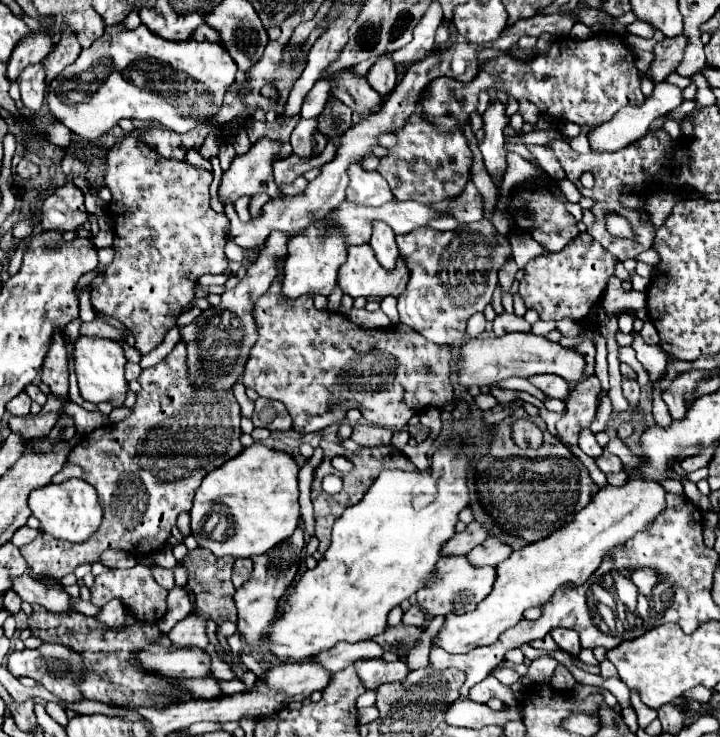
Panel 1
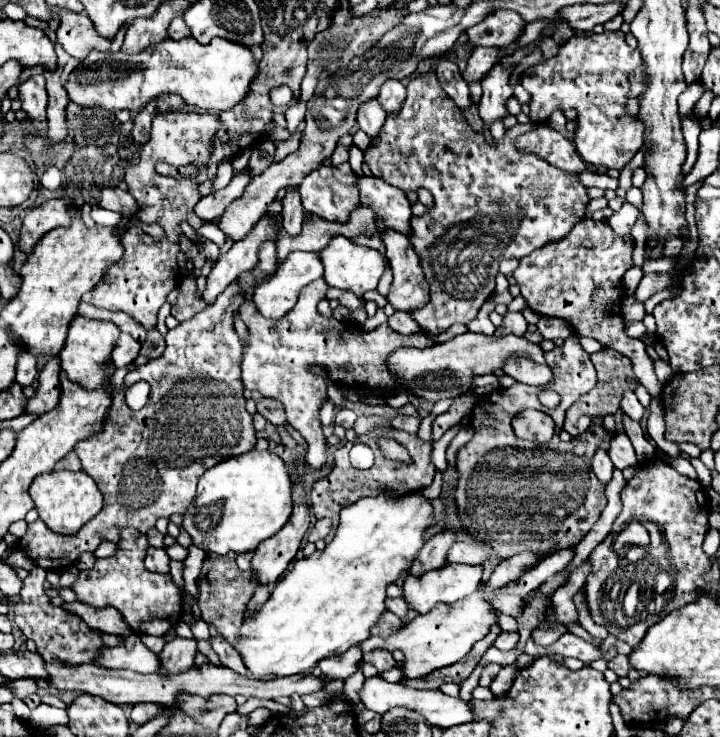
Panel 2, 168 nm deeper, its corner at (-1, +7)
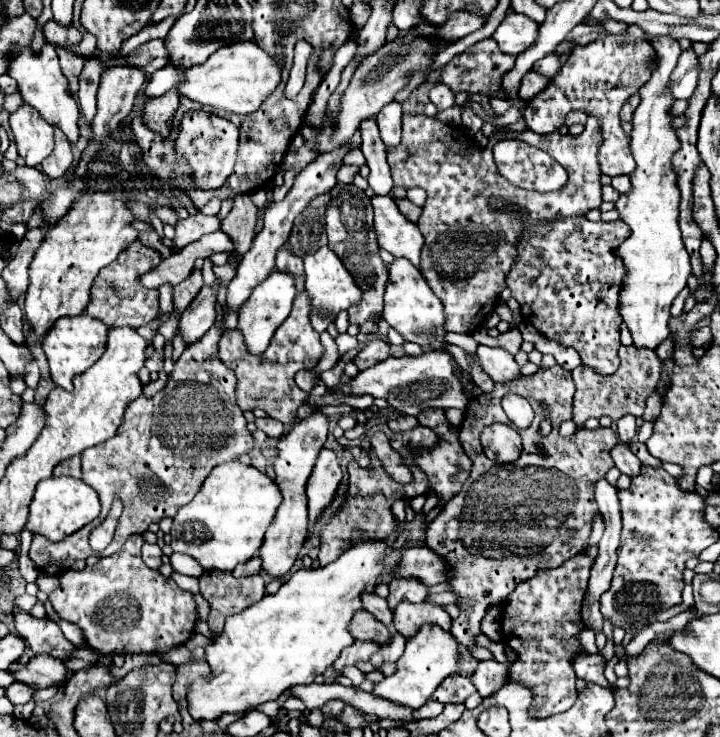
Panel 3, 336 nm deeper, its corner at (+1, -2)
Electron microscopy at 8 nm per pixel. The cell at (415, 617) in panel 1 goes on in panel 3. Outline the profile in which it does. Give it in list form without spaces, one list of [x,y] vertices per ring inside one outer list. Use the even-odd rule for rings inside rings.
[[[363,592],[361,594],[361,600],[363,600],[363,608],[373,614],[373,618],[381,620],[385,626],[391,626],[393,624],[393,612],[391,608],[387,606],[387,600],[377,596],[375,592]]]

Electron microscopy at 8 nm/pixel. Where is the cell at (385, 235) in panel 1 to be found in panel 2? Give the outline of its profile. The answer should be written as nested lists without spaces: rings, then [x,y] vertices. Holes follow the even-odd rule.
[[[387,227],[381,233],[381,241],[385,245],[385,255],[389,257],[393,271],[393,283],[387,301],[399,311],[423,307],[423,303],[429,299],[429,287],[407,235],[391,231]]]

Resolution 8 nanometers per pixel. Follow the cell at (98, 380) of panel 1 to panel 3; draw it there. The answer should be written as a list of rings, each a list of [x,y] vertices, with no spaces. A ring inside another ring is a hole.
[[[87,314],[57,320],[41,342],[49,368],[51,368],[51,380],[61,388],[71,390],[71,380],[77,374],[85,372],[89,366],[93,366],[101,358],[101,352],[105,350],[107,332],[109,332],[109,328],[105,324],[101,324],[101,320],[95,320]]]

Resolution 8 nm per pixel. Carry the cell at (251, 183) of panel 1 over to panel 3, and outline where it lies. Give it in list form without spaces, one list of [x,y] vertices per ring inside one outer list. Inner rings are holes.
[[[195,214],[189,216],[187,220],[179,220],[175,224],[175,238],[173,238],[173,252],[179,252],[181,248],[185,248],[187,244],[199,240],[205,234],[217,232],[221,226],[221,222],[217,220],[217,216],[205,216],[205,214]]]

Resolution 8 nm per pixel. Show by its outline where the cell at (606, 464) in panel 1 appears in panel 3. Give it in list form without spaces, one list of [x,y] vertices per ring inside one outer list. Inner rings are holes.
[[[617,444],[611,450],[611,456],[615,460],[615,466],[621,470],[621,474],[627,474],[629,478],[633,478],[633,476],[639,474],[641,462],[639,462],[639,458],[629,448],[625,448],[625,444]]]

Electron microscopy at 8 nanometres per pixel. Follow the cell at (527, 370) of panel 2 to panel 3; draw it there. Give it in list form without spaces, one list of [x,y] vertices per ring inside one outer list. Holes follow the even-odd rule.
[[[479,346],[475,350],[483,372],[487,372],[495,382],[509,382],[519,378],[519,366],[515,358],[501,350],[501,348],[489,348],[489,346]]]

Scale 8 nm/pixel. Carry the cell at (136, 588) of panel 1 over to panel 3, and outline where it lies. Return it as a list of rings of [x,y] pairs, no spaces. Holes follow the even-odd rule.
[[[131,536],[119,552],[101,558],[97,564],[87,566],[81,572],[67,570],[59,580],[59,588],[49,594],[49,602],[59,618],[77,624],[83,630],[85,644],[99,654],[165,654],[193,636],[197,622],[197,604],[193,594],[181,590],[173,578],[165,578],[157,570],[145,566],[141,560],[141,546],[143,536]]]

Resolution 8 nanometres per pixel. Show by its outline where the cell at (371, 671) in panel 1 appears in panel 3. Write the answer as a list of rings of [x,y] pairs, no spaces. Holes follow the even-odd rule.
[[[395,634],[389,644],[381,646],[381,648],[372,655],[370,662],[375,669],[378,669],[385,660],[387,660],[387,662],[395,662],[395,660],[403,654],[403,648],[405,648],[405,638],[403,638],[401,634]]]

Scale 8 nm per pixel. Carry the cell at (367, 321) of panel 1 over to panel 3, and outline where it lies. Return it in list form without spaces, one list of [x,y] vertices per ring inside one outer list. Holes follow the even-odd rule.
[[[273,272],[267,280],[263,280],[251,292],[249,300],[245,300],[245,304],[241,304],[241,308],[237,310],[237,330],[243,334],[243,342],[245,342],[247,352],[251,356],[259,356],[261,352],[267,350],[275,330],[281,326],[285,316],[289,316],[291,306],[293,306],[293,298],[295,298],[293,276],[285,276],[281,272]]]

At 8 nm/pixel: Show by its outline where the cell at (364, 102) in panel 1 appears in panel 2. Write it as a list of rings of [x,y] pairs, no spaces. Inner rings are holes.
[[[377,97],[369,99],[367,103],[361,103],[361,107],[357,111],[357,123],[371,137],[371,141],[379,135],[385,117],[387,117],[387,113]]]

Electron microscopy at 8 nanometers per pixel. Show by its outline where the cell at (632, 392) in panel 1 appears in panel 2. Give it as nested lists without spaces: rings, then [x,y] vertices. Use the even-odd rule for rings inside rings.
[[[625,391],[623,401],[621,401],[621,409],[623,409],[631,419],[635,419],[635,421],[641,421],[641,419],[643,419],[643,413],[645,413],[643,405],[639,403],[639,399],[635,397],[633,391]]]

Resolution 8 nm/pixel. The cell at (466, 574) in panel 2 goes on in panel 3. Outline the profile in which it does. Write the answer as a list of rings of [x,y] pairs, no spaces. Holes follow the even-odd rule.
[[[401,602],[399,608],[395,610],[393,624],[399,634],[403,634],[405,638],[411,638],[421,630],[423,624],[437,624],[439,628],[449,630],[451,618],[441,606],[433,606],[427,602],[421,602],[421,604]]]

